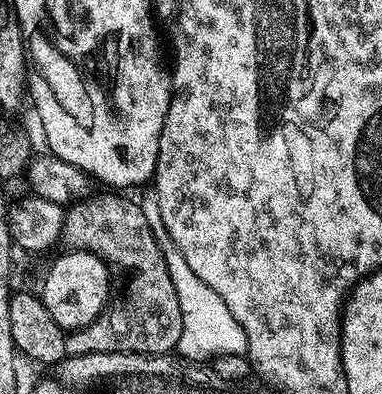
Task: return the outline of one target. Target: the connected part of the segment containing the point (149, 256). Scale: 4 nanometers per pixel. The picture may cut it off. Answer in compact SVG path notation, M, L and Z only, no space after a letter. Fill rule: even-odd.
M101 191L98 197L86 196L84 199L77 199L68 206L61 241L70 250L79 253L93 253L100 257L106 265L114 270L122 269L122 274L131 278L131 287L123 287L129 292L127 303L119 311L129 309L129 305L159 305L165 309L179 311L179 295L175 295L175 283L171 283L171 275L167 271L167 263L163 259L163 251L159 251L159 243L155 243L155 235L151 235L151 217L145 214L133 201L128 201L128 196L118 195L113 191Z

